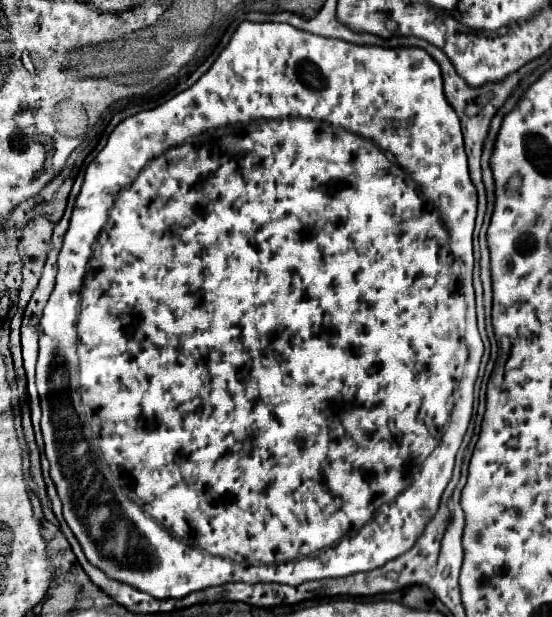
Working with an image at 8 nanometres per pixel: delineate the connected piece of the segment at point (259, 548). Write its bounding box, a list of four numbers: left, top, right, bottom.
[36,22,484,598]

